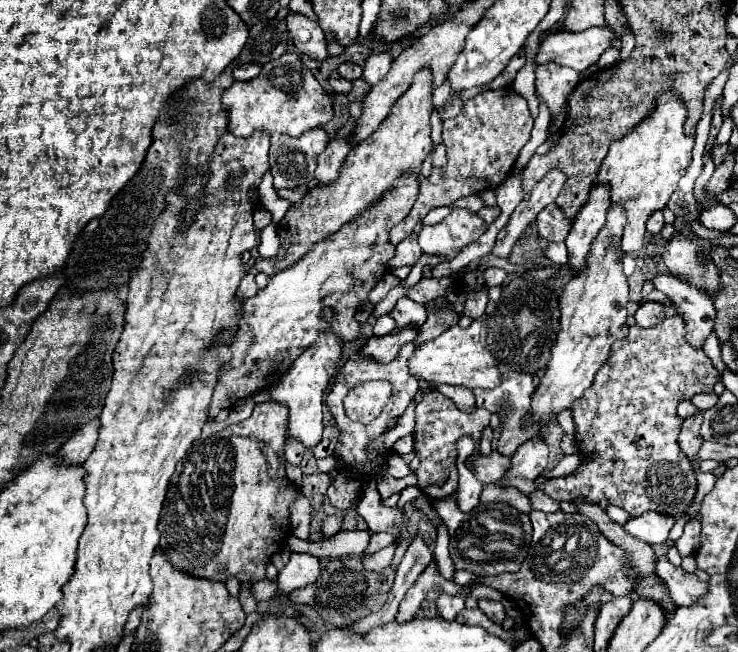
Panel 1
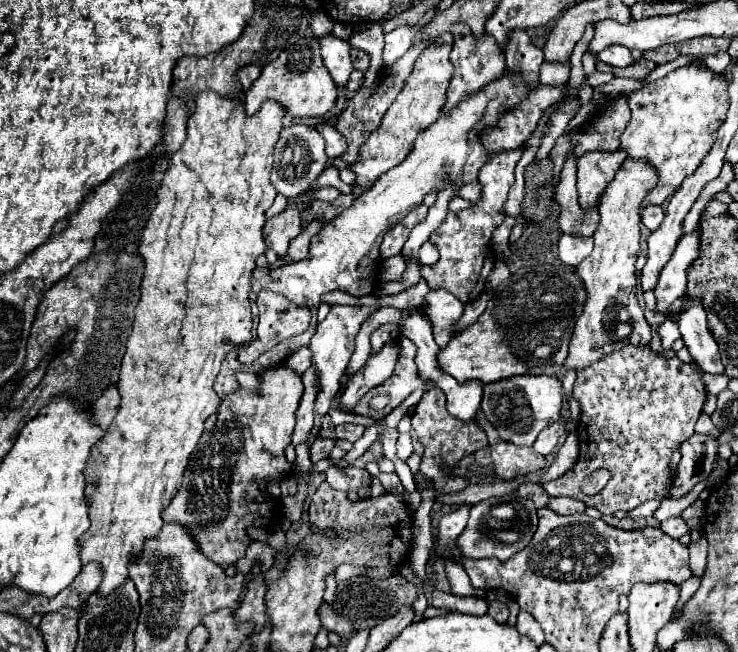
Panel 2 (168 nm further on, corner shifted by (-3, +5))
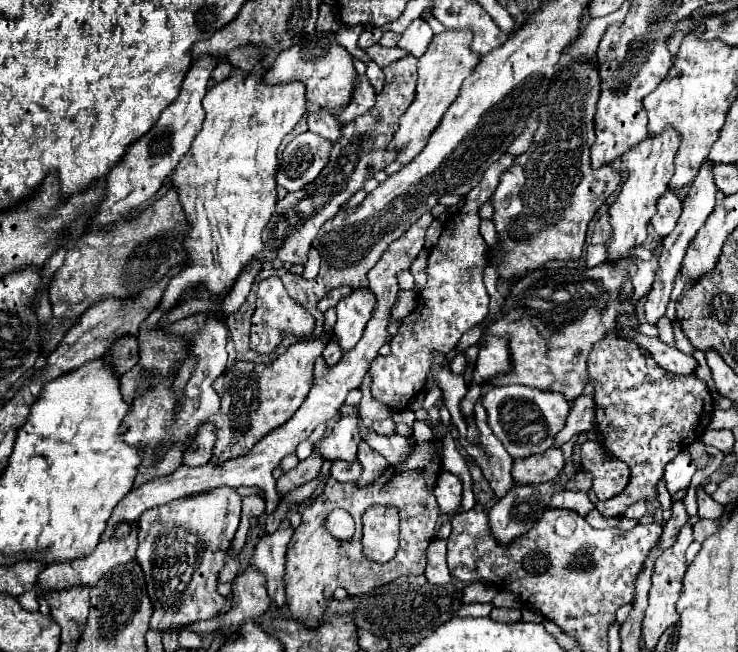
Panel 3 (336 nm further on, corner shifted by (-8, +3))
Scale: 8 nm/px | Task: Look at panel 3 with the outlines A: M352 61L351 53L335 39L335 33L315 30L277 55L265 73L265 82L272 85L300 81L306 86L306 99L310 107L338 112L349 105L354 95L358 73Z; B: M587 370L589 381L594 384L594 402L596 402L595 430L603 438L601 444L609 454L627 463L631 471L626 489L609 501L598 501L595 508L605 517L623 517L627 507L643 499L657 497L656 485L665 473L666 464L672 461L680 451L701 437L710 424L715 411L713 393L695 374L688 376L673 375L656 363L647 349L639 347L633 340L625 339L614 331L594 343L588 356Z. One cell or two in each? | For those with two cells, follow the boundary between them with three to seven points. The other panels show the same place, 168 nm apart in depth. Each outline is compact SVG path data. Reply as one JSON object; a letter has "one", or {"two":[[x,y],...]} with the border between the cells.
{"A":"one","B":"one"}

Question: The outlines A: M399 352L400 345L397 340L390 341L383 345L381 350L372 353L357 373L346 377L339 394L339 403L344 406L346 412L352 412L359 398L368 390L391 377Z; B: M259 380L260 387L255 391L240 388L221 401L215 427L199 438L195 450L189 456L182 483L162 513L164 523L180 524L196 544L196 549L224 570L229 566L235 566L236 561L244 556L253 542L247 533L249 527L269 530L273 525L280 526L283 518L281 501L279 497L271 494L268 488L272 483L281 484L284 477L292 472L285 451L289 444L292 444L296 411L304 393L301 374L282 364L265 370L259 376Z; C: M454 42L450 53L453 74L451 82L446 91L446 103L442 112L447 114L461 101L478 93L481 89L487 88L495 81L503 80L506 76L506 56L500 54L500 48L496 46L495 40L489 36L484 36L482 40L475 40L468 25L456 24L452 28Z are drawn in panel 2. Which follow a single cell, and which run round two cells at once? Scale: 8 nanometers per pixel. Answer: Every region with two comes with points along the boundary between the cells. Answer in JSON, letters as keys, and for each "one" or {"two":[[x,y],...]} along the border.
{"A":"one","B":"one","C":"one"}

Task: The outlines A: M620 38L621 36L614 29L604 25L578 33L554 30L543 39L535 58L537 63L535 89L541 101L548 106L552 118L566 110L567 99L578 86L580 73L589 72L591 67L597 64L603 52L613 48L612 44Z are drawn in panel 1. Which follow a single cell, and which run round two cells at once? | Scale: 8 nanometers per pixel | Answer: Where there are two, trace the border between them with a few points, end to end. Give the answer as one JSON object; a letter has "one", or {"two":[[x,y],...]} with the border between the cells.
{"A":{"two":[[537,65],[553,60],[557,64],[571,67],[579,73]]}}

